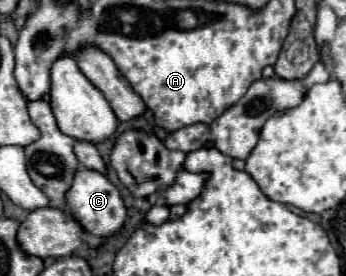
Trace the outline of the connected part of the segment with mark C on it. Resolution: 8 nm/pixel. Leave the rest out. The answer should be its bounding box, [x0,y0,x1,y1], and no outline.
[66,167,126,237]

